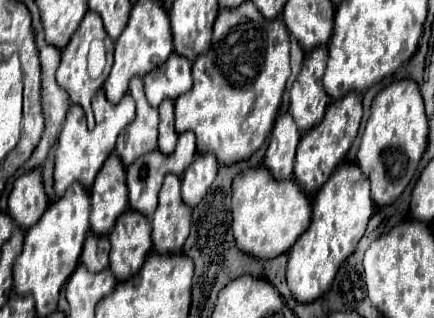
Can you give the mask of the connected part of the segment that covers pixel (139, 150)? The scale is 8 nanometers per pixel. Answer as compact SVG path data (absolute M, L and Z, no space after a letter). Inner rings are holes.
M140 78L130 80L130 94L136 100L136 120L118 136L116 144L116 154L124 168L158 148L158 110L148 104Z

